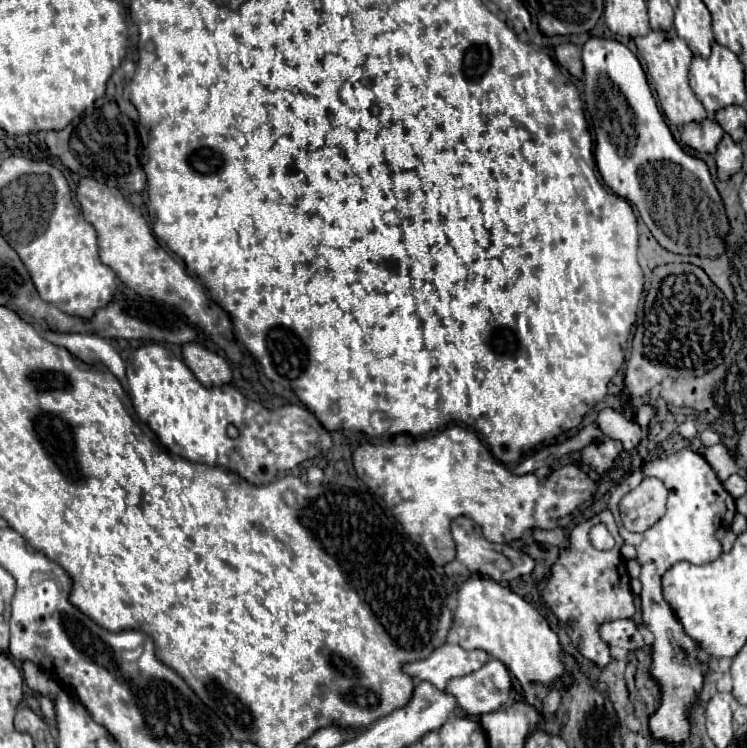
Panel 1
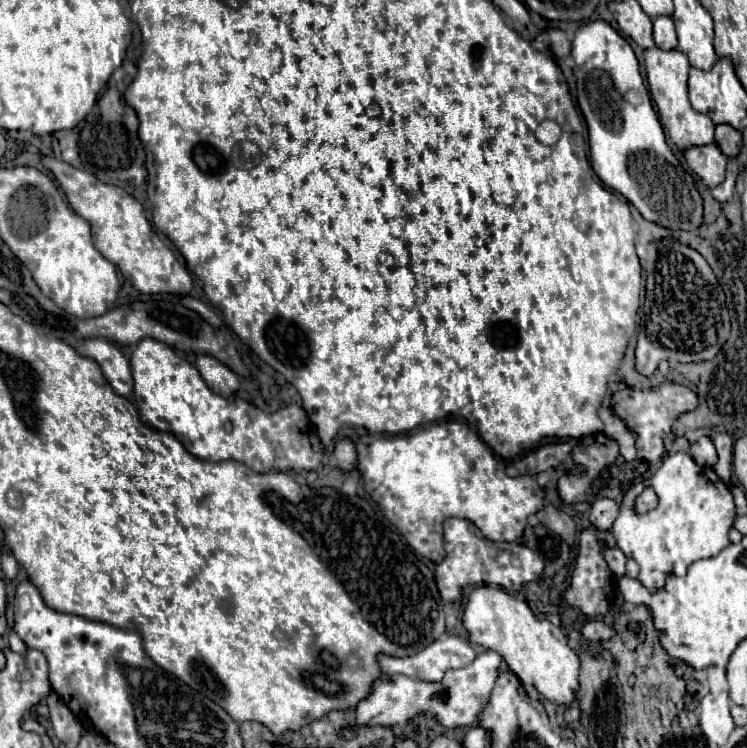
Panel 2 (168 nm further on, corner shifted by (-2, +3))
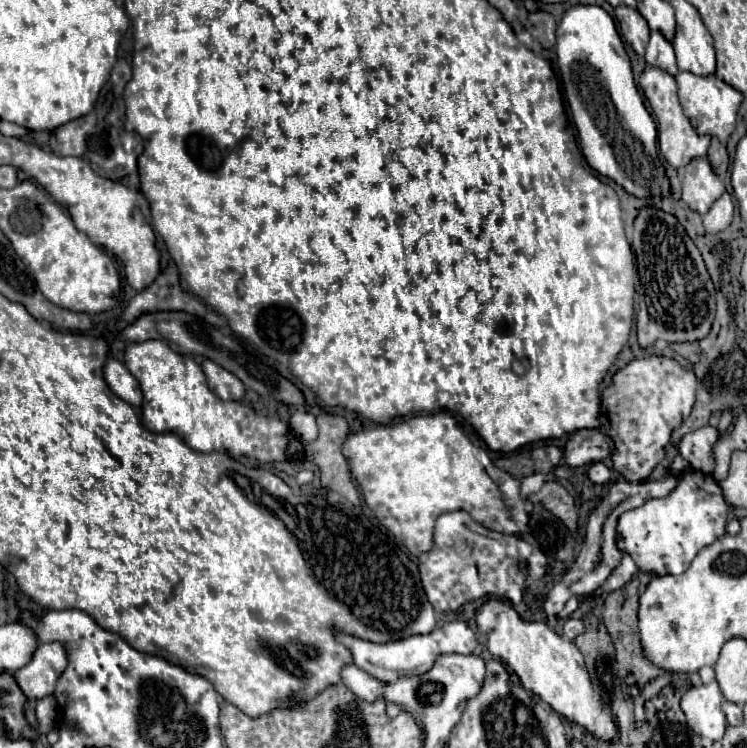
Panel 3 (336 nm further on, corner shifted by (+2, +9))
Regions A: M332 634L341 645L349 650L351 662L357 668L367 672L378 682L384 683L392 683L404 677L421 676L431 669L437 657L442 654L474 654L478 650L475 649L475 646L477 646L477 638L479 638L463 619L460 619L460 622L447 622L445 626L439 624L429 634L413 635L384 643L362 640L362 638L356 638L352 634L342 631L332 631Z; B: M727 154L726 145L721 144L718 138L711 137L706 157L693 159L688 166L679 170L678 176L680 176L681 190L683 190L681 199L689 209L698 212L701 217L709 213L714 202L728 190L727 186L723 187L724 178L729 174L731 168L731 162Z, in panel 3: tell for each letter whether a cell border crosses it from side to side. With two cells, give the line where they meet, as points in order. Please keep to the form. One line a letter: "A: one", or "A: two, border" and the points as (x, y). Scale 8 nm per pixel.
A: one
B: two, border (706, 156), (710, 167), (723, 178)

